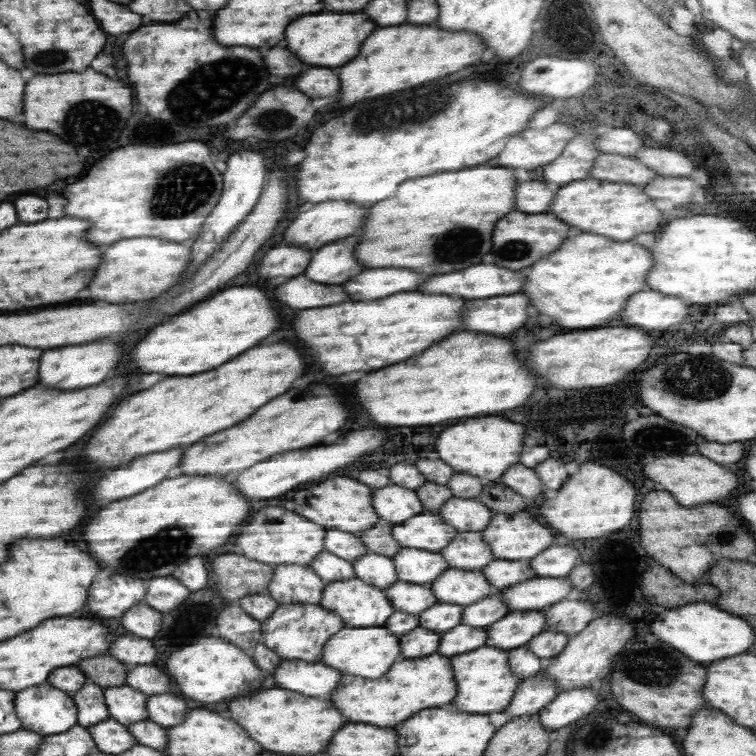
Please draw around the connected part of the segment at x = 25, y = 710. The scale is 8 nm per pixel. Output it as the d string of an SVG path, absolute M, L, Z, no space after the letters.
M44 684L44 686L34 686L32 690L22 690L14 696L14 708L18 718L22 720L22 728L26 730L36 730L38 734L62 734L70 730L78 718L78 707L72 696L58 688L54 688L52 684Z

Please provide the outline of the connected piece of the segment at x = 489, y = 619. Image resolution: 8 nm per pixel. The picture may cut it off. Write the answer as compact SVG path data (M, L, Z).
M498 592L491 597L483 598L482 601L478 601L478 604L465 606L462 624L470 624L476 628L489 627L508 613L510 608L502 602L502 596Z

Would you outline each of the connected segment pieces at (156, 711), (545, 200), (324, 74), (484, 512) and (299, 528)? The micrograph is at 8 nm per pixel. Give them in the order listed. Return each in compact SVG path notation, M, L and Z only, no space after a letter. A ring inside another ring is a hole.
M174 694L150 695L147 702L149 719L160 723L160 726L176 726L184 720L184 714L188 712L188 706L184 700L180 700Z
M538 180L522 182L520 184L520 206L516 206L516 210L524 212L524 214L546 212L550 208L550 202L552 202L556 190L558 190L558 186L538 182Z
M308 68L304 70L304 74L300 74L300 78L296 78L294 84L298 90L304 90L304 94L308 94L310 98L326 98L326 96L334 96L338 92L338 78L334 70L328 68Z
M450 497L440 508L440 515L460 532L482 532L491 524L495 512L479 499Z
M266 506L244 522L244 530L236 534L236 544L242 546L242 554L246 558L256 558L256 562L268 564L300 564L308 566L318 552L324 550L324 534L326 530L286 508Z

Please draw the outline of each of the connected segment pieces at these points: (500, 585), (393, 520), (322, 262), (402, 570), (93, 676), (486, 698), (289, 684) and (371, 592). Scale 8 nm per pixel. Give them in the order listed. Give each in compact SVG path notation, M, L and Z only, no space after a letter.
M494 559L481 570L486 575L492 586L498 590L514 586L516 583L524 582L536 575L530 568L530 561L512 561Z
M390 484L376 492L376 510L380 510L380 519L388 520L392 525L403 523L423 512L423 502L414 490L408 487Z
M346 238L312 252L306 276L318 284L342 284L356 276L362 266L354 258L356 238Z
M402 547L394 556L394 566L399 580L412 584L430 585L447 569L448 562L438 552Z
M111 654L96 655L80 661L77 667L89 681L108 688L122 686L128 678L129 667Z
M484 645L474 652L452 656L452 666L456 666L456 682L460 682L460 692L452 706L470 714L504 712L512 704L523 682L512 670L508 651L500 650L499 647Z
M282 659L276 665L271 685L314 698L328 698L339 688L340 670L326 666L323 662L309 663L301 660Z
M358 576L328 584L328 590L324 590L324 602L319 604L328 606L327 609L339 615L346 626L356 628L383 626L394 613L386 594Z

